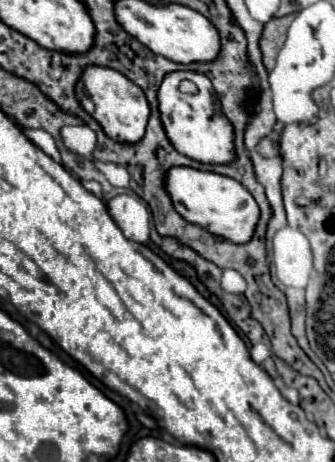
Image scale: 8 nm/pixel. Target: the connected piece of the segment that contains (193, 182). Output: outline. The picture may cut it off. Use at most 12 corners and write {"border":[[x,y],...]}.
{"border":[[171,167],[175,211],[231,243],[247,243],[259,207],[239,181]]}

